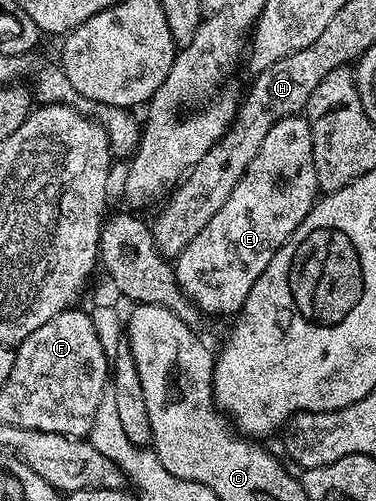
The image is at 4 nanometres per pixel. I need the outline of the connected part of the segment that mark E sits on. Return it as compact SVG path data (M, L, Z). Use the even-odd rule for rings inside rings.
M298 114L275 122L243 178L227 202L219 206L219 214L175 258L177 281L186 298L204 315L236 317L251 294L251 286L267 270L277 249L307 218L318 196L308 119Z

